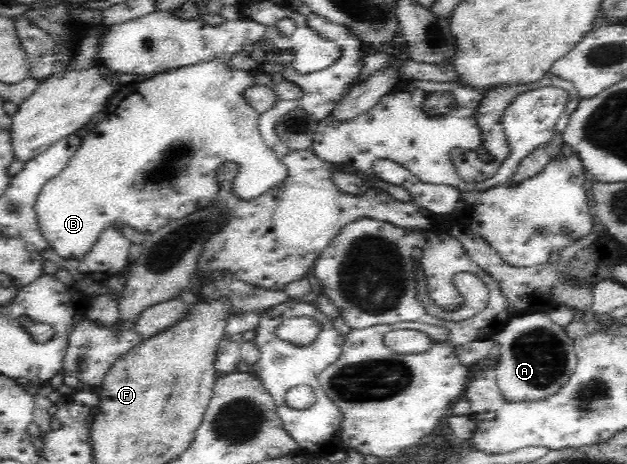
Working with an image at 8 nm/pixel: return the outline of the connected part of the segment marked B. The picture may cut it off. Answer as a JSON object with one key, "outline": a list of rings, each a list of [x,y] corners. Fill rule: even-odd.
{"outline":[[[217,62],[185,66],[185,68],[169,70],[168,72],[169,74],[165,74],[165,72],[156,74],[153,78],[145,80],[145,82],[140,81],[119,85],[119,89],[114,92],[114,95],[108,102],[107,108],[104,110],[105,118],[99,121],[95,128],[88,130],[86,136],[82,136],[81,146],[75,152],[75,156],[69,160],[67,168],[61,174],[57,174],[55,178],[51,178],[39,191],[34,204],[36,224],[39,225],[40,233],[48,242],[48,245],[61,258],[83,258],[91,250],[102,230],[109,225],[107,222],[111,222],[111,225],[117,225],[120,228],[124,226],[135,228],[137,231],[149,235],[163,228],[166,224],[179,220],[191,212],[195,212],[199,206],[205,206],[216,195],[218,183],[215,175],[218,168],[222,164],[225,164],[225,162],[234,162],[236,165],[237,172],[232,182],[232,193],[239,200],[253,200],[253,198],[265,194],[267,190],[281,185],[283,180],[286,180],[287,176],[289,176],[287,165],[283,164],[282,159],[277,158],[273,151],[271,151],[271,146],[260,135],[260,130],[258,129],[258,116],[260,114],[255,108],[249,106],[247,101],[242,97],[242,90],[257,85],[255,83],[255,76],[253,76],[256,72],[253,72],[253,70],[233,71],[225,63]]]}

